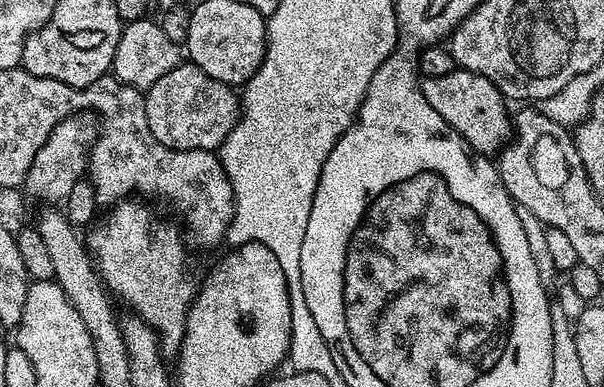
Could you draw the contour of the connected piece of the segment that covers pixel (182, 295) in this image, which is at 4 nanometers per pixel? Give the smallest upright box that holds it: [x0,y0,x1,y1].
[86,197,198,357]

